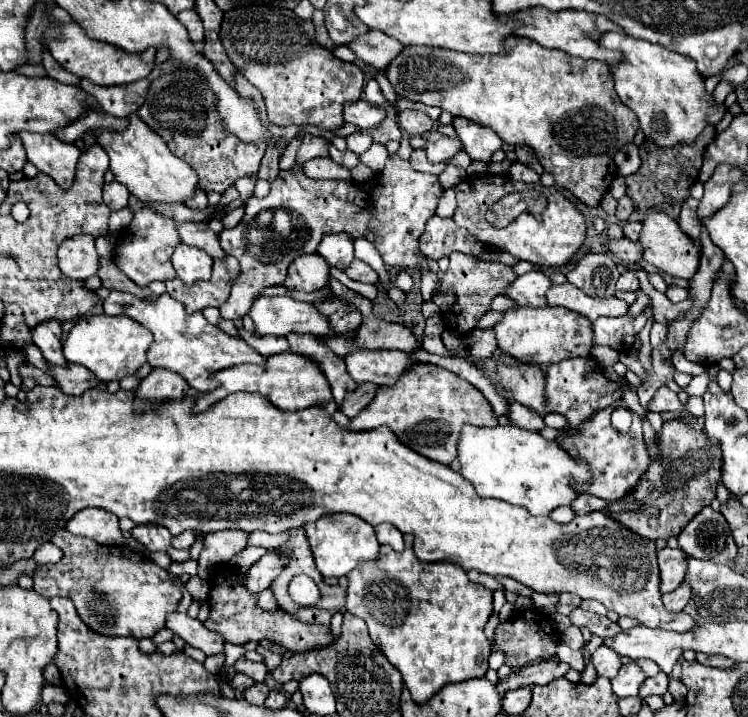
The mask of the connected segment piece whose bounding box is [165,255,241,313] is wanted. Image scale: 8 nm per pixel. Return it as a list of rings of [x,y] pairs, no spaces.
[[[233,255],[223,259],[214,259],[212,276],[205,283],[195,283],[191,287],[183,285],[179,279],[165,281],[167,293],[181,301],[187,311],[201,311],[205,307],[219,307],[229,299],[229,289],[235,283],[235,277],[241,275],[239,261]]]

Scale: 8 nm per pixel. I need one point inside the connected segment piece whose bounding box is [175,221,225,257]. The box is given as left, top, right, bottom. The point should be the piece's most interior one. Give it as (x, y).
(198, 234)

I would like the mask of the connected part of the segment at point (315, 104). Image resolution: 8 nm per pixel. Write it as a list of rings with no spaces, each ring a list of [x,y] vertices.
[[[307,43],[295,59],[287,63],[251,63],[241,71],[247,81],[257,87],[265,99],[269,121],[279,127],[315,125],[323,131],[333,131],[343,125],[343,103],[357,101],[365,85],[363,71],[355,63],[337,59],[319,43]]]

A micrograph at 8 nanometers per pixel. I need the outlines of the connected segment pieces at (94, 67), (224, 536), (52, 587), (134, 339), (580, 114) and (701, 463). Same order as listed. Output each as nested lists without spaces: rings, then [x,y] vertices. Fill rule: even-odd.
[[[67,23],[61,25],[61,35],[57,39],[47,41],[47,47],[53,55],[53,59],[67,69],[69,73],[77,75],[81,73],[81,79],[91,79],[95,85],[125,85],[133,83],[137,79],[143,79],[151,73],[153,69],[153,59],[155,59],[155,49],[147,49],[141,55],[139,53],[127,53],[115,45],[103,43],[103,41],[93,41],[89,39],[83,29],[77,23]]]
[[[215,531],[207,533],[203,539],[203,551],[197,559],[199,577],[209,577],[211,567],[217,563],[229,561],[235,553],[247,547],[247,533],[245,531]]]
[[[59,529],[51,541],[62,550],[63,559],[39,567],[33,575],[33,589],[43,597],[69,597],[81,619],[97,633],[153,637],[165,627],[167,613],[175,611],[183,597],[185,585],[175,585],[165,569],[127,545],[105,547],[93,539],[71,535],[67,529]],[[97,605],[103,605],[105,613]]]
[[[101,313],[101,315],[85,315],[73,325],[73,329],[65,339],[63,353],[69,363],[83,365],[91,373],[95,373],[99,381],[109,383],[133,375],[147,361],[145,353],[151,343],[153,343],[153,335],[145,327],[129,319],[127,315],[111,317]]]
[[[525,37],[503,39],[503,53],[497,55],[471,55],[455,53],[437,47],[411,45],[405,47],[385,69],[385,77],[393,85],[397,97],[419,101],[423,105],[435,105],[453,117],[465,117],[483,127],[493,129],[507,145],[527,145],[535,151],[543,169],[555,175],[555,183],[571,191],[579,201],[589,207],[597,207],[611,181],[617,177],[613,155],[629,143],[639,121],[635,113],[617,99],[613,89],[613,77],[607,63],[571,57],[559,49],[545,49]]]
[[[681,419],[665,421],[657,433],[661,461],[651,461],[647,473],[639,479],[637,487],[623,499],[607,503],[605,515],[637,533],[639,537],[669,539],[677,537],[681,529],[715,497],[715,487],[721,479],[721,451],[711,443],[705,433],[695,431]]]

